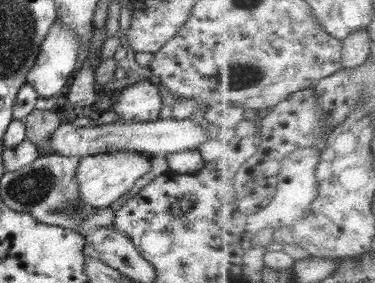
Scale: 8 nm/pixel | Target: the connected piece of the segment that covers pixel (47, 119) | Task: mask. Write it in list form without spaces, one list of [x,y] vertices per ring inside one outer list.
[[[36,109],[26,116],[26,136],[30,142],[33,142],[41,154],[55,155],[54,150],[51,150],[50,139],[54,136],[55,130],[59,128],[61,120],[52,110]]]

